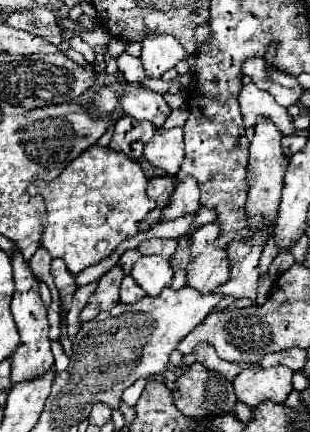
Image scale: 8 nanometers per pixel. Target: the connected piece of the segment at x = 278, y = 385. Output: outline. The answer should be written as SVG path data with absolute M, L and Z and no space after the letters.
M282 365L270 369L244 369L234 379L234 391L236 397L250 409L258 407L266 399L284 403L286 397L294 391L292 371Z

